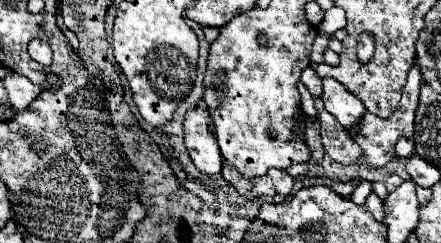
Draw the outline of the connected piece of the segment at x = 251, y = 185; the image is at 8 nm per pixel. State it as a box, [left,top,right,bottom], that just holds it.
[221,160,275,200]

